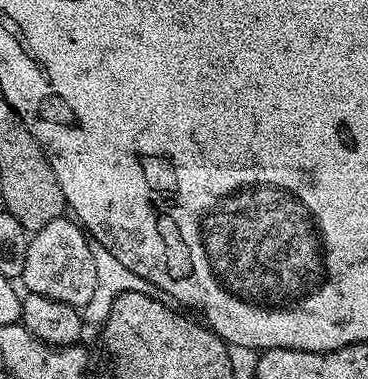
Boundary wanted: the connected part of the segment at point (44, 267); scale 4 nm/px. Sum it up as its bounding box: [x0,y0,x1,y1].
[19,217,95,309]

